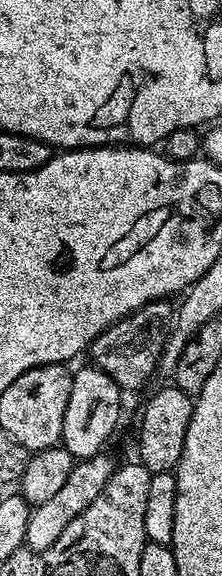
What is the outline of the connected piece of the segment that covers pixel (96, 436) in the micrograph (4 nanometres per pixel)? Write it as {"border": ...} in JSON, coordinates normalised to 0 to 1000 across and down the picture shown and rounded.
{"border":[[[396,634],[320,653],[311,703],[293,710],[293,738],[275,774],[338,799],[396,797],[450,788],[500,762],[518,740],[536,734],[536,688],[545,677],[441,634]]]}

